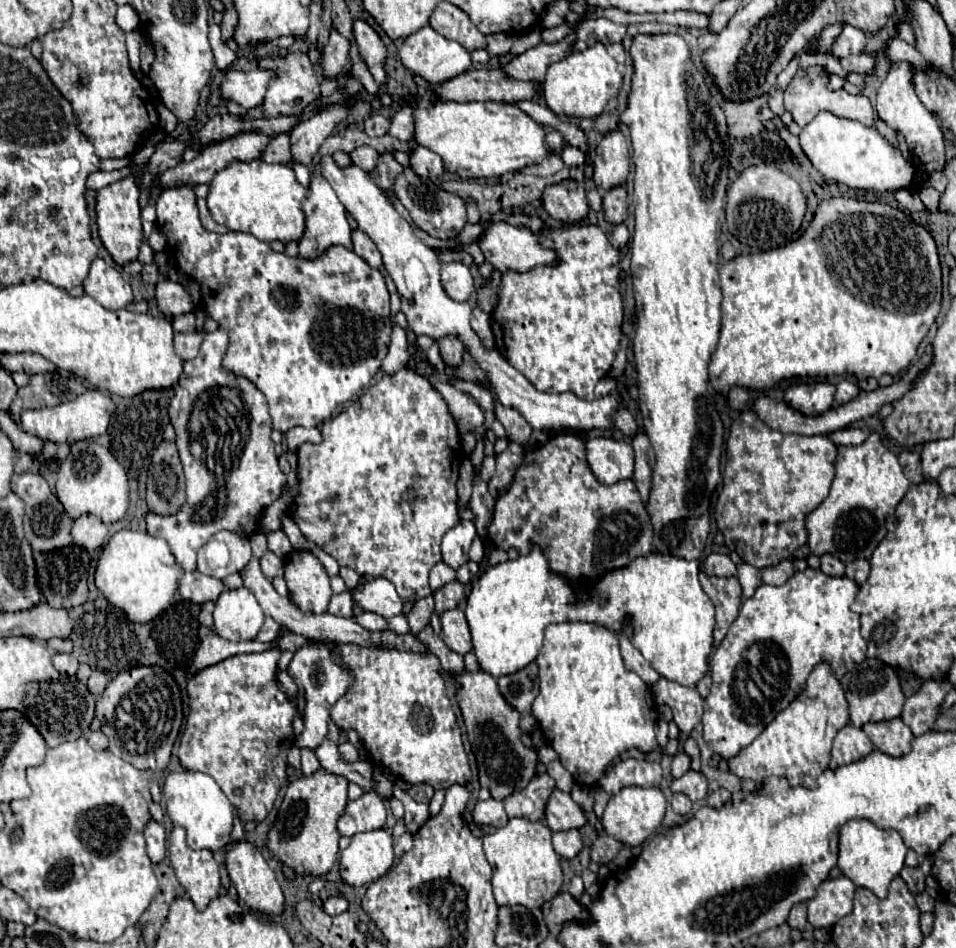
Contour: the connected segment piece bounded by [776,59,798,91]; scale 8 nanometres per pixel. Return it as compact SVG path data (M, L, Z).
M792 59L790 63L788 63L788 67L778 75L778 83L776 83L776 89L780 89L780 91L784 91L786 87L788 87L788 83L790 83L790 79L794 77L794 73L796 73L796 69L798 69L798 63L796 63L796 59Z

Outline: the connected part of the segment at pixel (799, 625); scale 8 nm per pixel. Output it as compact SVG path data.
M816 569L794 573L784 585L760 585L756 593L744 601L738 619L728 629L724 641L712 655L712 687L704 699L704 741L724 759L734 757L740 749L750 745L774 717L786 709L802 691L810 671L818 663L828 663L836 679L852 671L866 659L866 641L860 635L858 615L850 611L858 593L858 585L848 577L830 577Z

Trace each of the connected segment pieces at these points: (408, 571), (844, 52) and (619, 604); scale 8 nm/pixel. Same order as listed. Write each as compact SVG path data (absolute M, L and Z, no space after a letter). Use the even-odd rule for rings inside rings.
M404 367L392 377L384 375L338 417L326 421L322 425L322 437L322 443L304 443L298 449L296 471L300 491L294 499L294 523L308 541L316 543L340 565L352 567L360 575L388 579L404 601L432 595L428 573L442 561L442 535L460 521L456 481L462 443L456 421L442 395L426 377Z
M844 25L840 37L836 39L832 47L832 55L838 59L848 57L848 55L860 55L864 47L866 47L866 35L852 25Z
M534 545L528 555L488 567L472 583L466 619L472 633L474 655L482 671L492 677L502 677L524 669L538 657L544 627L550 623L586 621L604 625L610 631L620 631L628 621L634 631L632 645L640 649L662 677L686 687L696 687L708 671L706 661L712 653L714 629L714 605L702 591L698 573L698 561L650 553L648 557L634 559L632 565L624 569L606 573L596 583L580 579L572 585L548 567L544 551ZM606 581L610 581L608 589L602 587Z

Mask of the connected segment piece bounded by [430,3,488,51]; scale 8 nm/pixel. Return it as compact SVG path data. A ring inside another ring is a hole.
M438 3L436 11L430 15L430 27L442 37L458 41L466 51L486 49L488 45L486 35L482 35L476 25L472 25L470 17L452 3Z

